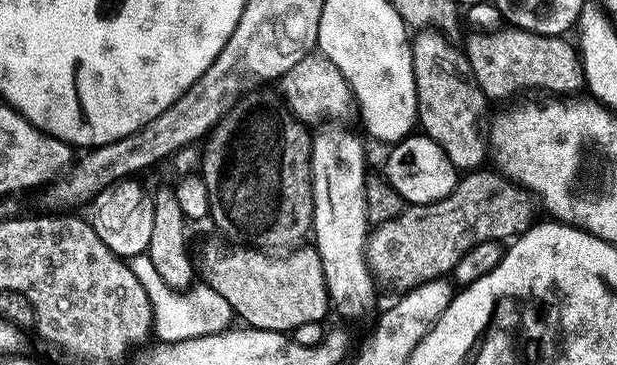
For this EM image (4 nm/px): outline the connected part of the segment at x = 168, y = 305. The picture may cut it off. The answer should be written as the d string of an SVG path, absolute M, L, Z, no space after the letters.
M147 253L130 258L129 266L148 297L153 313L153 331L155 335L157 333L158 340L173 342L190 339L191 336L213 335L215 332L230 328L232 324L230 321L233 321L235 317L231 305L225 297L219 296L219 293L209 286L202 284L200 286L201 297L195 299L189 297L190 294L172 289L161 279L161 275Z

